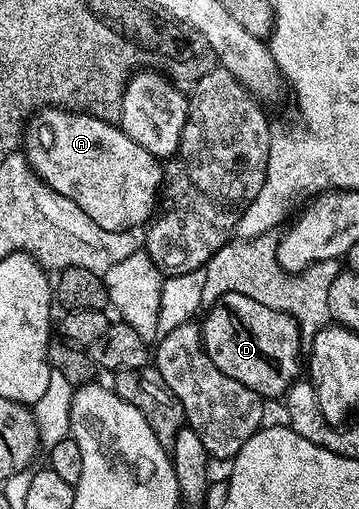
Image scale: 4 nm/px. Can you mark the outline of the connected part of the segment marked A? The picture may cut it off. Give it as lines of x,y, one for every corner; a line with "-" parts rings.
51,106
43,109
39,113
38,119
45,124
46,127
52,128
52,141
48,144
48,149
39,156
38,153
27,153
26,159
28,163
34,166
34,171
45,184
49,184
51,188
58,194
68,196
83,210
86,214
90,214
90,218
94,218
94,222
98,222
98,226
102,226
102,230
114,230
115,232
123,232
125,230
136,230
141,226
147,225
151,221
154,213
158,208
158,193
162,187
162,181
166,175
165,169
160,169
161,161
154,154
150,154
146,150
142,150
142,146
138,146
138,142
134,142
134,138
130,138
115,123
99,120
93,116
86,116
83,112
70,112
63,108
53,108

